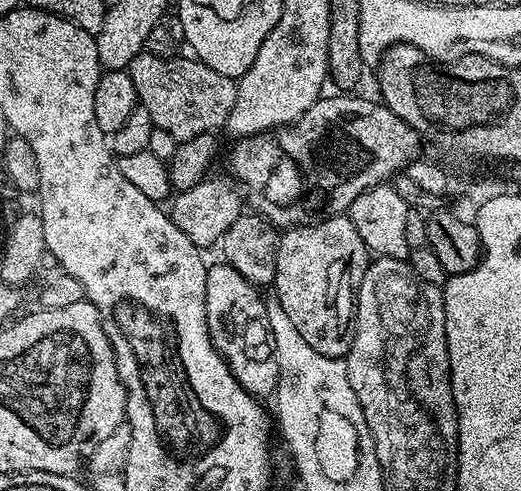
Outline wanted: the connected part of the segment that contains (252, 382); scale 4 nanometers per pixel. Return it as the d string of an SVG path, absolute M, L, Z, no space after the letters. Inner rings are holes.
M209 264L206 275L208 334L243 389L253 395L271 394L278 385L278 361L274 356L272 328L268 322L265 298L260 298L261 290L246 280L232 265L219 264Z

